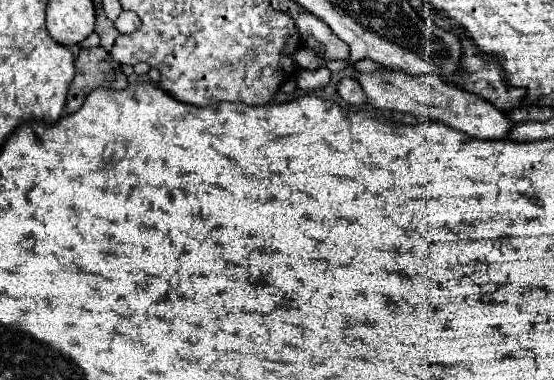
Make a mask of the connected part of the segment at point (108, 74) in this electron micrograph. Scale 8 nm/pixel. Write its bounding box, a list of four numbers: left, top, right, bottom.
[66,47,128,113]

